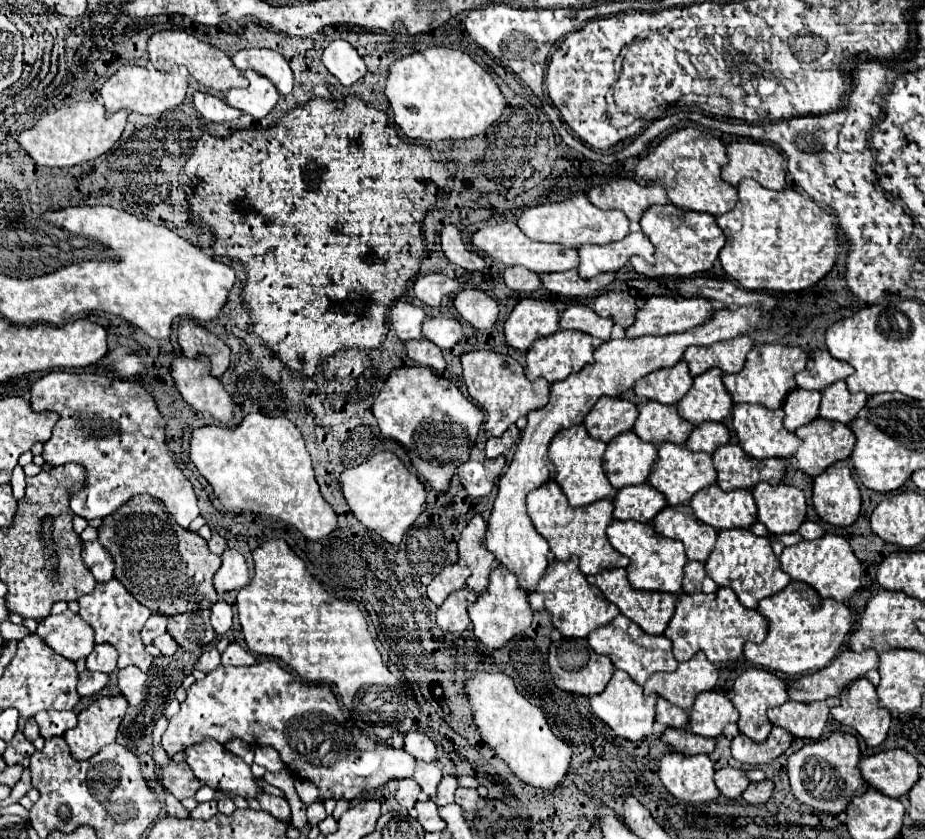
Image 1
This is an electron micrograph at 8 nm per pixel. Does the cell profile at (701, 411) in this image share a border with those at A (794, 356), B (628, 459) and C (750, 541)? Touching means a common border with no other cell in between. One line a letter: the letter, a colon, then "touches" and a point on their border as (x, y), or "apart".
A: touches (727, 389)
B: apart
C: apart

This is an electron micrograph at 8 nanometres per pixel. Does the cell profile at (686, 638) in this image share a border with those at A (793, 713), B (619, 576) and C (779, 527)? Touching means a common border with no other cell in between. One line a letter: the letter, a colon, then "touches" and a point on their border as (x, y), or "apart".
A: apart
B: touches (672, 616)
C: apart

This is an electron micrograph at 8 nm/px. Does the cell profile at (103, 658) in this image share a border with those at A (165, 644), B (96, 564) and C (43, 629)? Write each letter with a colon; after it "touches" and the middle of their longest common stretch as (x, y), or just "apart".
A: apart
B: apart
C: touches (91, 651)

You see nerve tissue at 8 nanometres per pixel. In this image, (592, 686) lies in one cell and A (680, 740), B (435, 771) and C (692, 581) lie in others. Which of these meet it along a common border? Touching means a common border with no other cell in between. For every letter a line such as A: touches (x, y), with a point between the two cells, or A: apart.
A: apart
B: apart
C: apart

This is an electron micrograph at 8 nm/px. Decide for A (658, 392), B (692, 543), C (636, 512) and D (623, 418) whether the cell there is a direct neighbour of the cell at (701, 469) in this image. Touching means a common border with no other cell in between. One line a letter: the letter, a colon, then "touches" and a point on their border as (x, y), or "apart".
A: apart
B: touches (678, 504)
C: touches (659, 492)
D: apart

